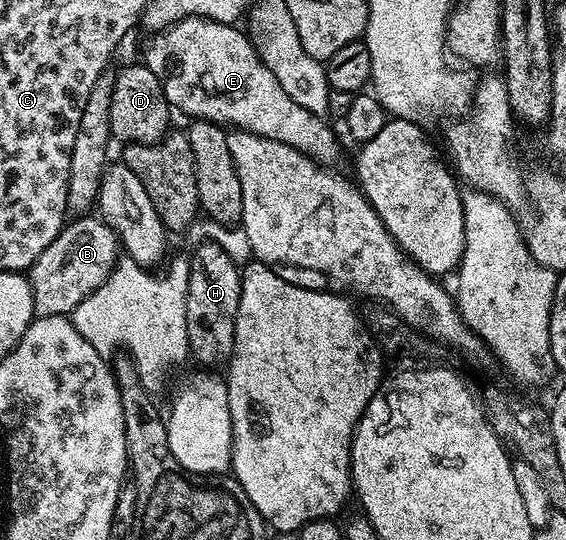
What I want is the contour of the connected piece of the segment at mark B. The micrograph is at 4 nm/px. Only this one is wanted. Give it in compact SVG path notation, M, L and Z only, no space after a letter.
M77 217L72 221L66 222L65 226L61 228L61 232L55 237L55 241L51 241L51 245L47 245L47 249L43 249L43 253L39 253L39 257L30 265L27 272L27 278L31 285L31 293L33 294L34 316L72 316L73 310L75 310L88 295L95 293L95 289L99 289L99 285L103 285L103 281L107 281L107 277L113 272L113 267L116 265L118 258L118 237L116 233L105 224L102 218Z

